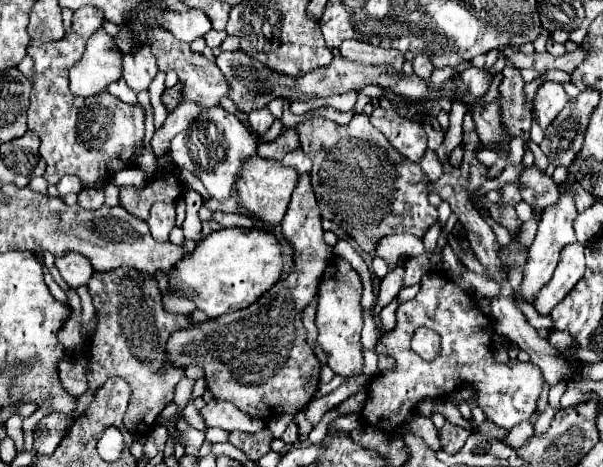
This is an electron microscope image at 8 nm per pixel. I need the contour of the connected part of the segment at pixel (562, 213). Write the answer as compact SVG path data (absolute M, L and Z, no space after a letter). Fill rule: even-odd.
M568 171L566 181L562 183L564 191L560 193L560 199L558 199L552 207L548 207L548 211L542 213L536 239L534 239L534 243L532 243L530 249L528 249L528 263L526 263L526 267L524 267L524 281L522 281L522 287L520 287L520 291L518 291L526 301L534 301L534 299L536 299L536 293L550 281L550 277L552 277L552 273L554 273L554 269L556 269L556 263L558 263L558 259L560 259L562 247L576 241L572 223L574 223L578 211L576 211L576 203L574 203L574 189L572 189L572 183L576 183L576 175Z

